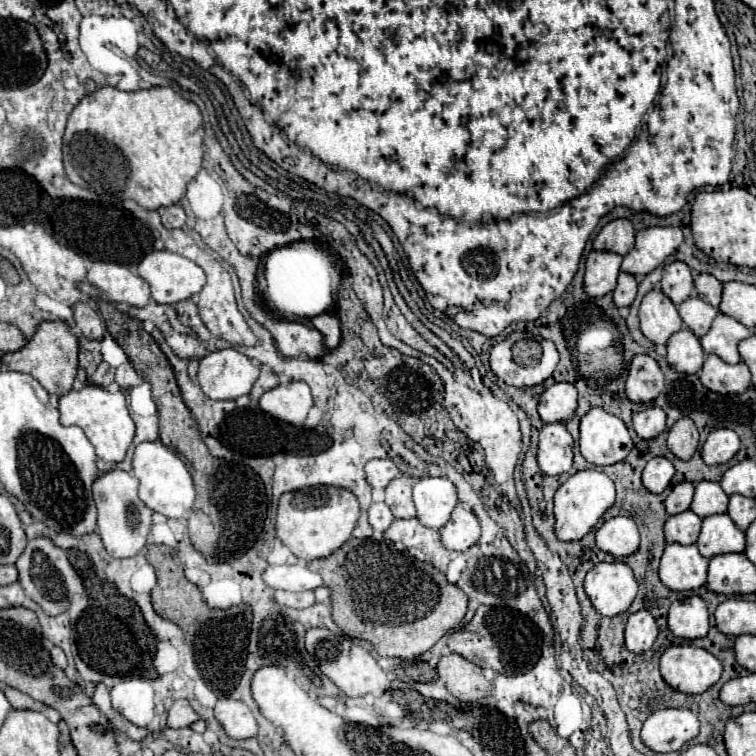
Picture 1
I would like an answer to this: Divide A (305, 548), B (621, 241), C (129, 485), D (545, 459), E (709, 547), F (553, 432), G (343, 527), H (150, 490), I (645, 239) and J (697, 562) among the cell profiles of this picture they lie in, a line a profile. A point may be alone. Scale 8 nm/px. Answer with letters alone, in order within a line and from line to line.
A G
B
C
D F
E
H
I
J

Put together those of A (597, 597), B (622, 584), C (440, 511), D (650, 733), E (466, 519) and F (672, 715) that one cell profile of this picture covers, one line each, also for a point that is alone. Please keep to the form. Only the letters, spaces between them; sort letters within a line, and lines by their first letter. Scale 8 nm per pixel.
A B
C
D F
E

